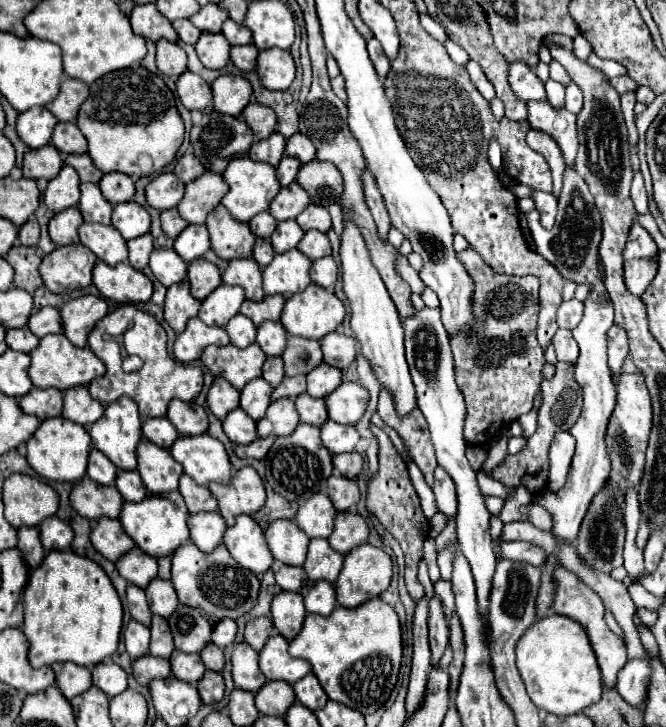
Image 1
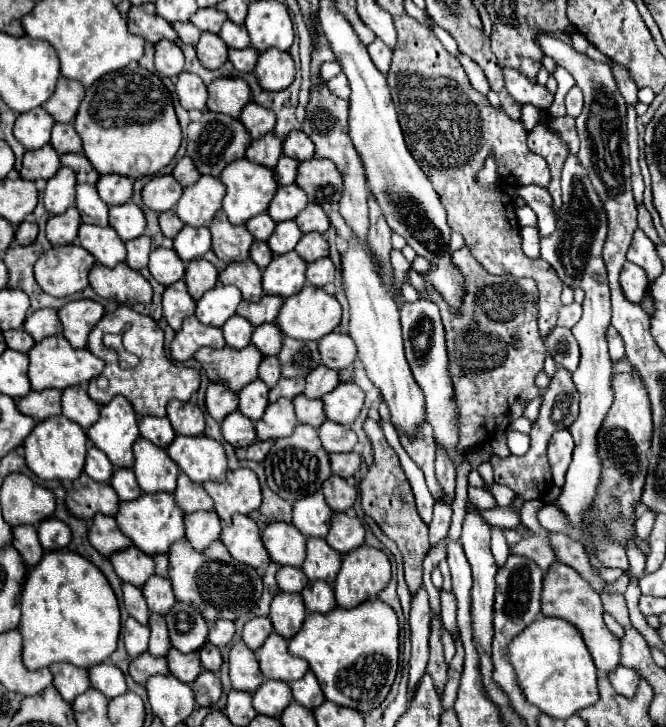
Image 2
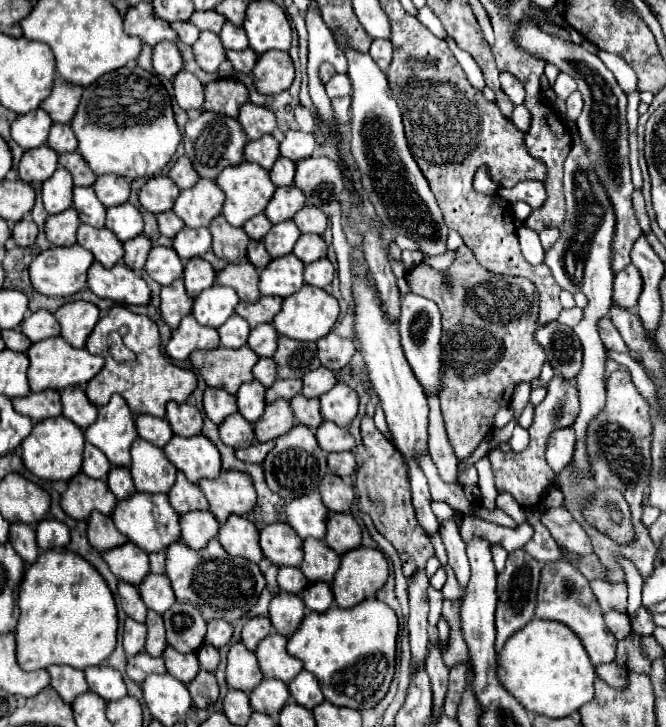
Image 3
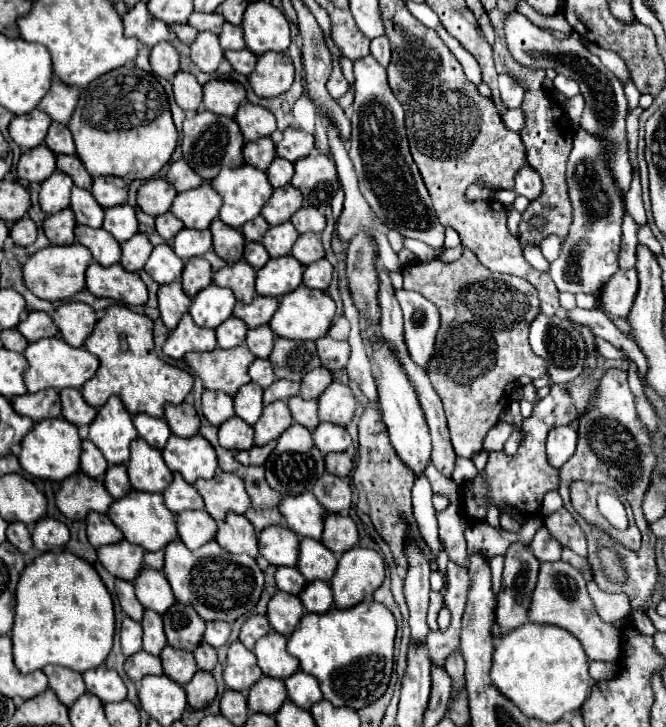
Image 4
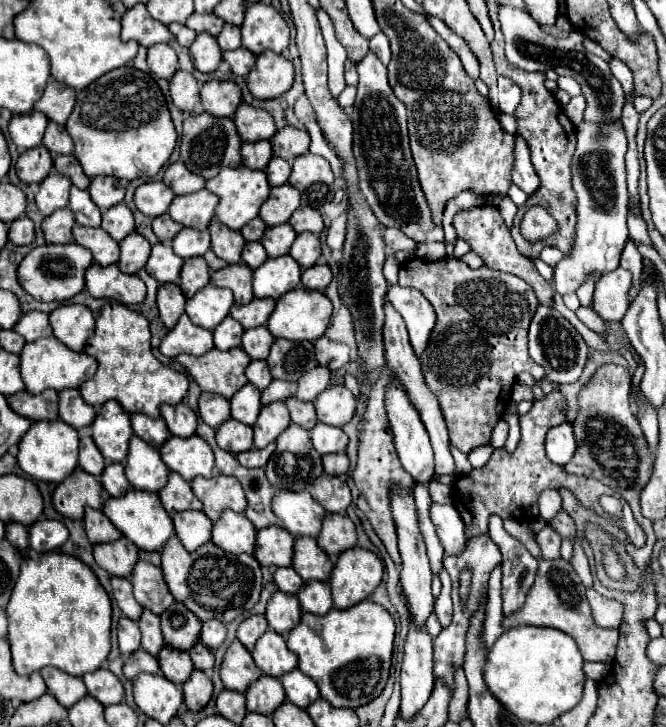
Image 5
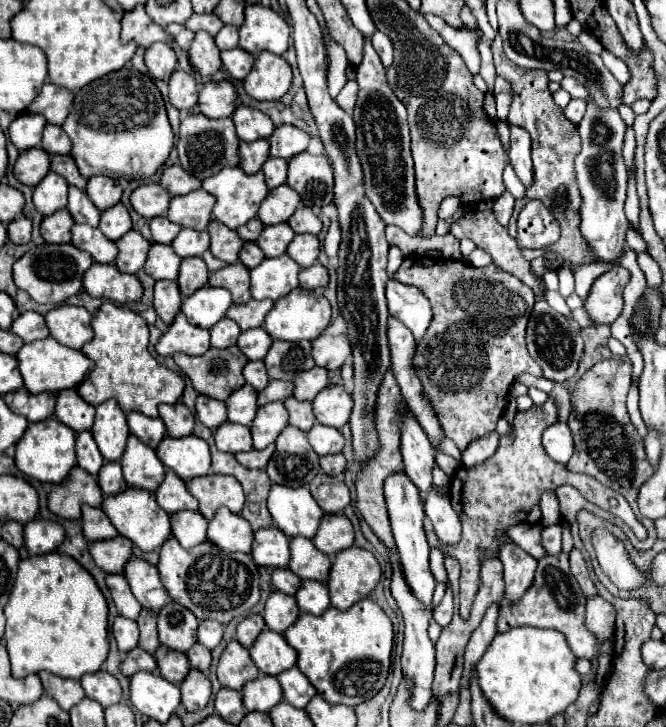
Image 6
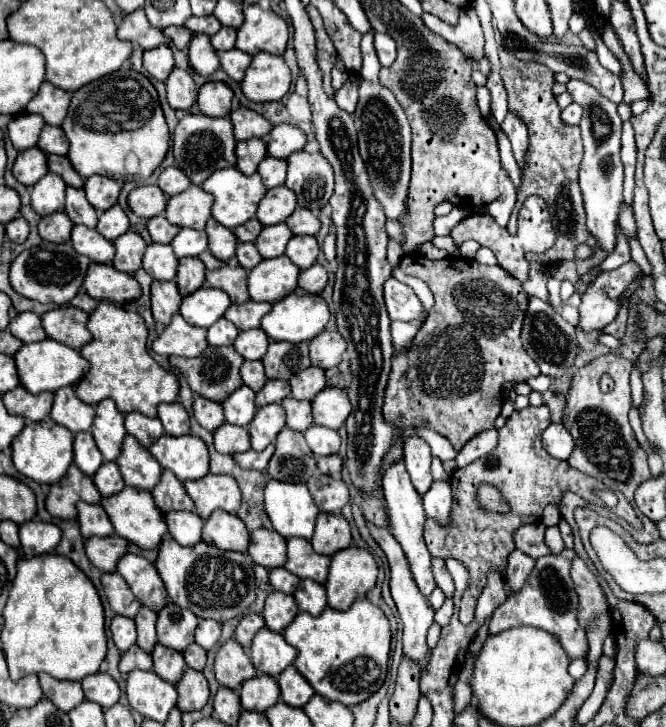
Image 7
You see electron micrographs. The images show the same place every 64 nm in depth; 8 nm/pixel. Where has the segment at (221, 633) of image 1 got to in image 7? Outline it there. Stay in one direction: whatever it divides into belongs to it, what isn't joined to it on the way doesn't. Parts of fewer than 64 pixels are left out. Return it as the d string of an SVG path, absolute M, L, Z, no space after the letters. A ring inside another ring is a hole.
M200 620L198 622L198 628L194 632L194 640L196 644L200 644L202 648L212 648L216 646L220 638L220 624L216 620Z

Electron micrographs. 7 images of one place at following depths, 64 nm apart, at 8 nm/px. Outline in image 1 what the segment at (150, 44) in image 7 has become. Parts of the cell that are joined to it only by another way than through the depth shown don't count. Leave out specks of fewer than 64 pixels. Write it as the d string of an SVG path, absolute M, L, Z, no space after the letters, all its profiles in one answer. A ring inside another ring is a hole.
M156 4L134 6L134 10L130 14L130 24L132 24L132 30L136 34L144 36L146 40L152 40L152 42L158 42L160 38L166 38L170 42L176 42L178 40L178 34L172 28L170 20L166 20L158 12Z

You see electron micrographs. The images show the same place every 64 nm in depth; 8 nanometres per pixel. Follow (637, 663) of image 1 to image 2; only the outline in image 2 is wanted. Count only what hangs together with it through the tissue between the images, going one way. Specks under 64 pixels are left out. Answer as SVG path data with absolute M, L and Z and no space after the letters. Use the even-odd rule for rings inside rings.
M618 666L614 672L608 672L608 680L618 694L622 694L626 698L632 698L634 692L636 692L636 684L640 682L640 674L634 672L632 668Z

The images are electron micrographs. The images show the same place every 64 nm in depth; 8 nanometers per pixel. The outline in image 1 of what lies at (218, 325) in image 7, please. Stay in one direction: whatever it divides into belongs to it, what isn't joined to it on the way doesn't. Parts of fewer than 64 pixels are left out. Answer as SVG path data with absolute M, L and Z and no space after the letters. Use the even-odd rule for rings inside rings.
M236 314L226 324L226 332L230 336L230 344L234 344L238 348L246 348L256 340L256 326L252 324L252 320L244 318L242 314Z

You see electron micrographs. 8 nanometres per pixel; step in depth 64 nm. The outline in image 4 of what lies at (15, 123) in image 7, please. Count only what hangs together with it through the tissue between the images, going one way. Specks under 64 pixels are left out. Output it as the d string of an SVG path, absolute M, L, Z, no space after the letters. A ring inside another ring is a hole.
M32 110L22 116L14 116L10 122L10 136L20 148L36 148L44 142L44 136L50 126L46 112Z

